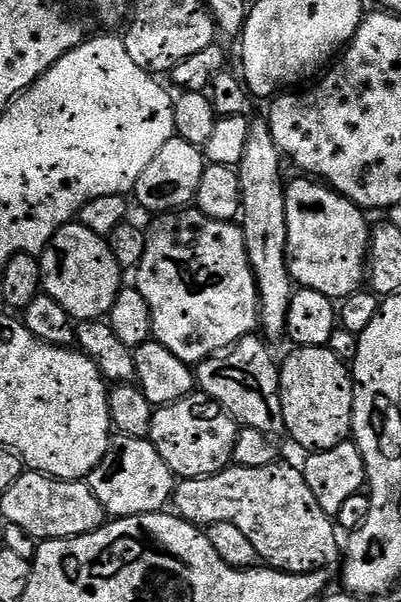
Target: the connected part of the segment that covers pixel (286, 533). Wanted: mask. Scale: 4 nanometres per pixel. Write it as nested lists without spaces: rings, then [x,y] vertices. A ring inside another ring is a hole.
[[[275,464],[264,468],[231,465],[219,474],[179,481],[172,495],[173,509],[178,517],[194,523],[199,528],[221,522],[236,524],[236,528],[240,528],[240,532],[244,532],[244,536],[252,540],[252,548],[256,548],[259,559],[275,570],[303,574],[333,567],[333,562],[335,561],[335,565],[340,558],[339,531],[336,529],[335,519],[326,514],[320,504],[316,504],[316,496],[312,496],[312,488],[308,488],[301,469],[297,465],[282,465]]]

